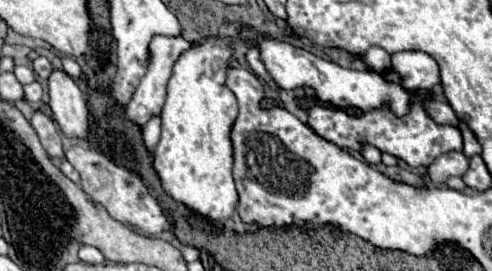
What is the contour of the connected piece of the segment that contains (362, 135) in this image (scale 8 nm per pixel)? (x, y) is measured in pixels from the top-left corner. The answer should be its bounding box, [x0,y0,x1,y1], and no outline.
[308,91,462,167]

